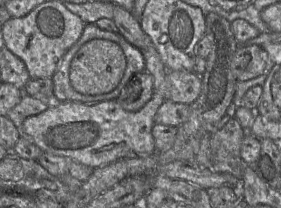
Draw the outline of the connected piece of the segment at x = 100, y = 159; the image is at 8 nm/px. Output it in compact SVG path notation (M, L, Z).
M153 44L140 50L144 56L146 71L153 77L152 98L140 110L126 111L117 100L97 104L53 101L42 113L24 120L21 135L29 138L44 153L67 157L93 169L129 157L155 154L157 151L152 128L156 112L165 101L167 68Z

